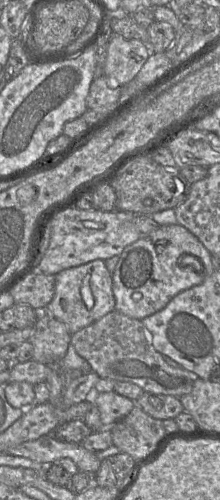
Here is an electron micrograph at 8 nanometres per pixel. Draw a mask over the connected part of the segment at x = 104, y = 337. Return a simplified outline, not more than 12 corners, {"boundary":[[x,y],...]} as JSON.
{"boundary":[[117,310],[71,334],[100,378],[180,398],[171,367],[142,321]]}

